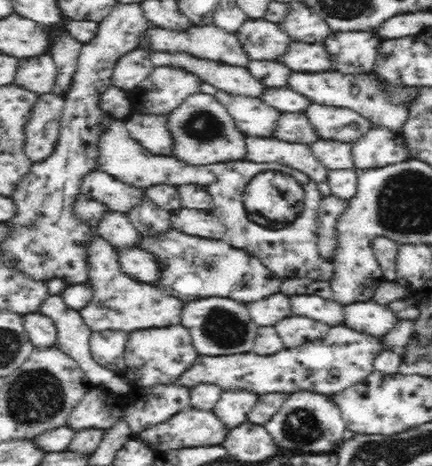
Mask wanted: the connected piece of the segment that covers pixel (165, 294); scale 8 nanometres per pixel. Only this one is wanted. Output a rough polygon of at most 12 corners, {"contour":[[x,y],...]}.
{"contour":[[90,242],[93,331],[180,324],[185,301],[124,273],[118,252]]}

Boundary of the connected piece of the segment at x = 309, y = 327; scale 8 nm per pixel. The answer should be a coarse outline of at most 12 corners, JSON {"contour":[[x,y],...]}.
{"contour":[[304,316],[276,324],[284,346],[324,338],[330,326]]}

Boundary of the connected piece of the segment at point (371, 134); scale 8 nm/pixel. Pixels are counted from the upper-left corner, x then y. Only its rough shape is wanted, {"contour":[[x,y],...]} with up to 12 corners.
{"contour":[[373,126],[351,145],[355,170],[411,159],[400,130]]}

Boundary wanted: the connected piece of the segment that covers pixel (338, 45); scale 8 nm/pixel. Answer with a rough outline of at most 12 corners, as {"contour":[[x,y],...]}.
{"contour":[[372,31],[337,32],[323,42],[334,68],[374,72],[382,44]]}

